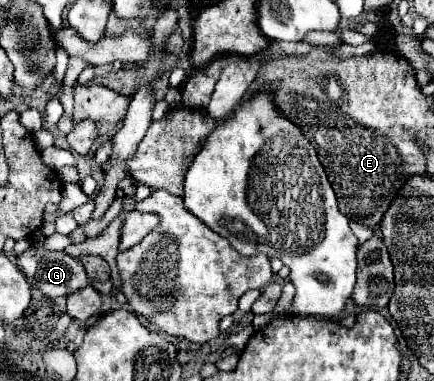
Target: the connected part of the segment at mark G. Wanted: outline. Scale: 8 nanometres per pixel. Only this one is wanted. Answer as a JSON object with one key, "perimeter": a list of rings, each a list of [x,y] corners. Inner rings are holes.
{"perimeter":[[[31,246],[17,256],[17,266],[23,270],[29,284],[37,286],[51,300],[89,286],[81,260],[65,252],[45,252]]]}

